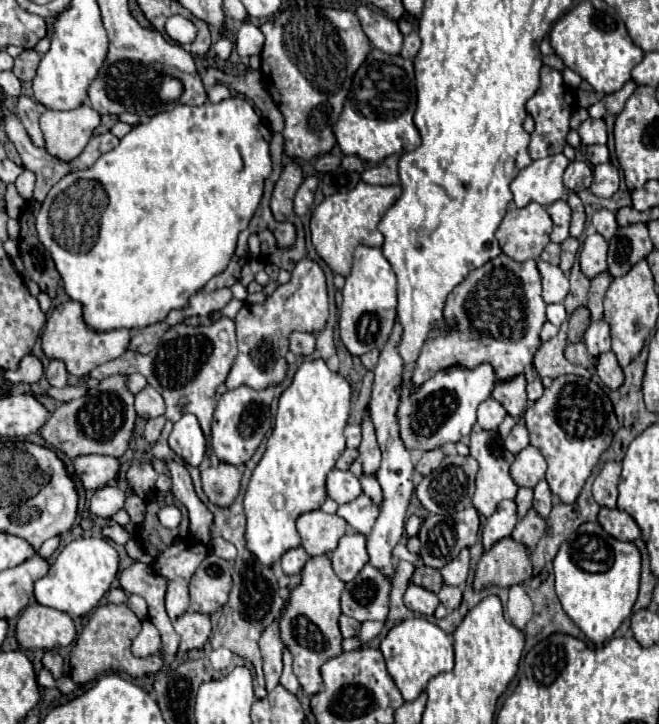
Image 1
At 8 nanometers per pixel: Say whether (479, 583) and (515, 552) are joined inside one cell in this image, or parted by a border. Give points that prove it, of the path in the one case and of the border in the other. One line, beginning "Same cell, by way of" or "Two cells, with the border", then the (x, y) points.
Same cell, by way of (502, 574)

